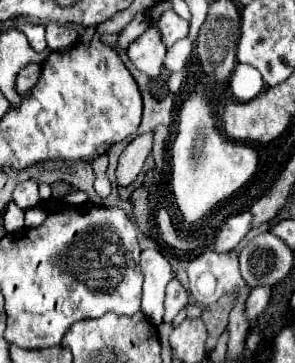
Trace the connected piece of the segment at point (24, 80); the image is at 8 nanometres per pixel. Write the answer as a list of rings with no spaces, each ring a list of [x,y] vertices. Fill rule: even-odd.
[[[28,64],[24,66],[20,72],[18,72],[18,78],[16,78],[16,90],[18,94],[28,94],[28,90],[34,88],[34,84],[38,84],[38,78],[40,78],[40,64]]]

